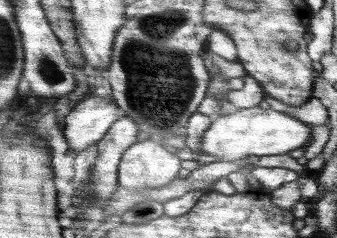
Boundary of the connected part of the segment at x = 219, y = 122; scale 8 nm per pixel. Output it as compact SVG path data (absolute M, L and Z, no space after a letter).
M255 106L216 117L203 133L199 148L201 153L229 161L247 158L249 155L281 155L306 147L311 141L311 129L311 124L303 123L288 113Z

